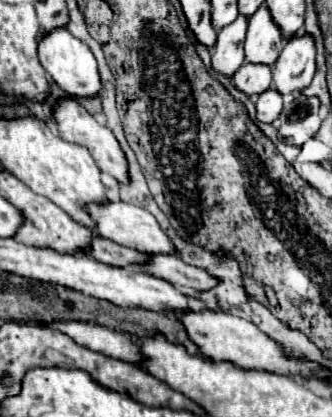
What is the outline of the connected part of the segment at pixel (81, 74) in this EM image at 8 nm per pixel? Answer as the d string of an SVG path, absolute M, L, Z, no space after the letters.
M53 28L43 34L39 40L39 62L45 68L45 72L55 80L65 94L77 98L77 96L95 96L101 90L101 80L97 72L97 62L89 50L87 44L83 44L79 38L69 34L67 28Z

